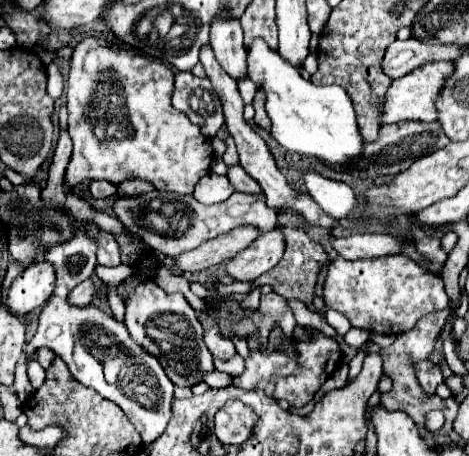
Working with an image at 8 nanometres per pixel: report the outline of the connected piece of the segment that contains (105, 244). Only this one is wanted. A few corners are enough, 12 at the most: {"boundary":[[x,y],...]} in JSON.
{"boundary":[[106,231],[98,233],[98,265],[120,265],[120,249]]}

